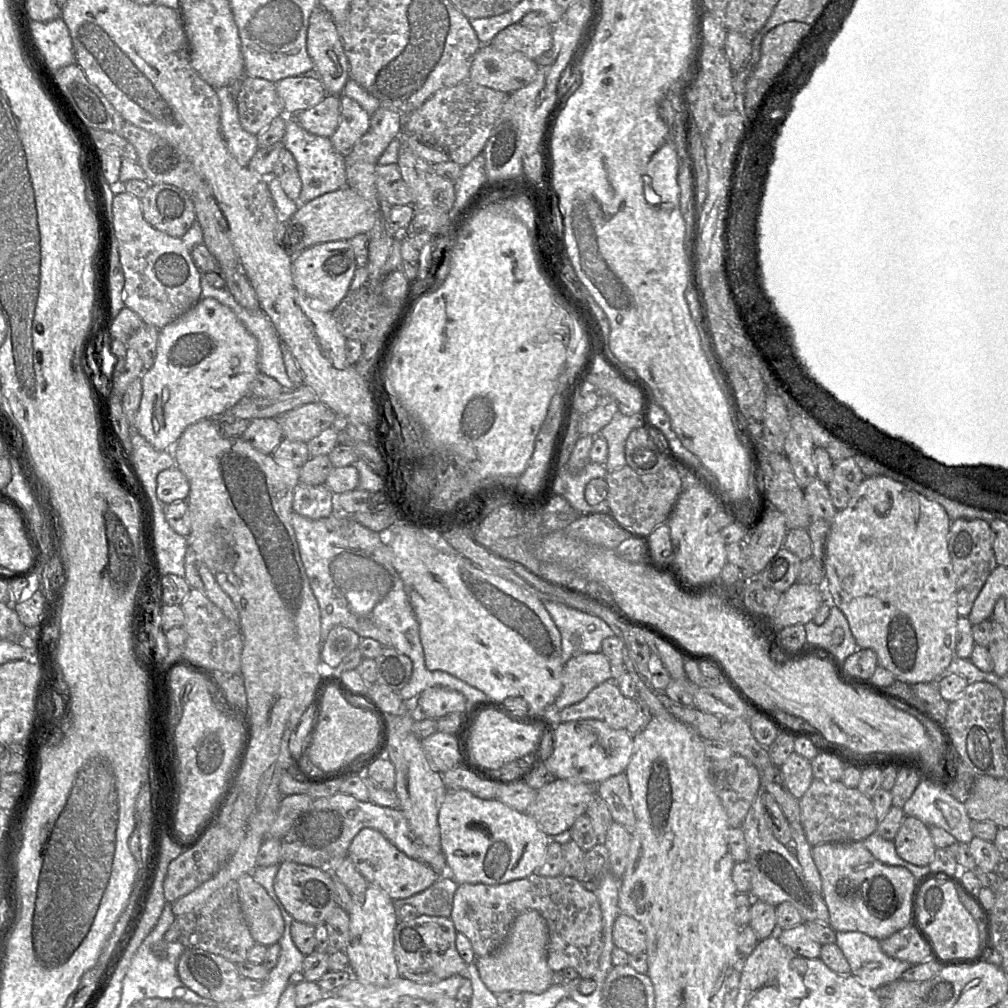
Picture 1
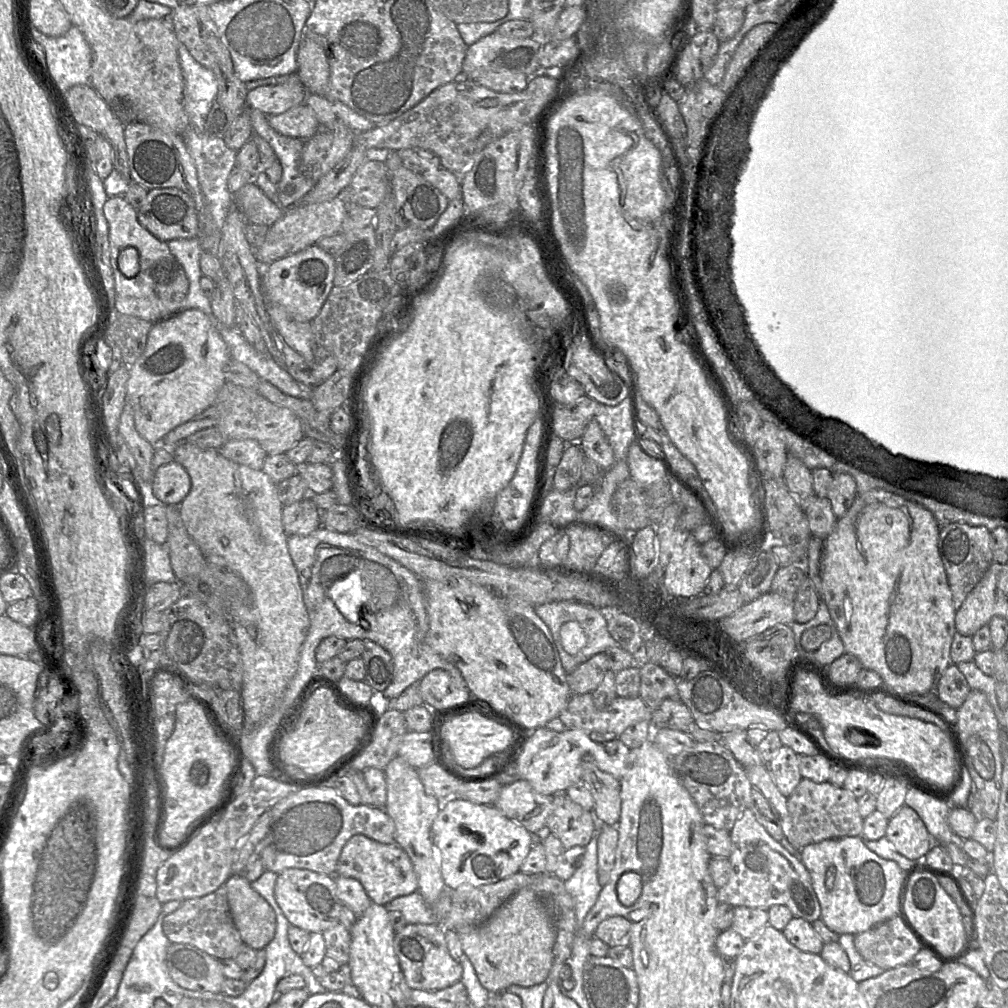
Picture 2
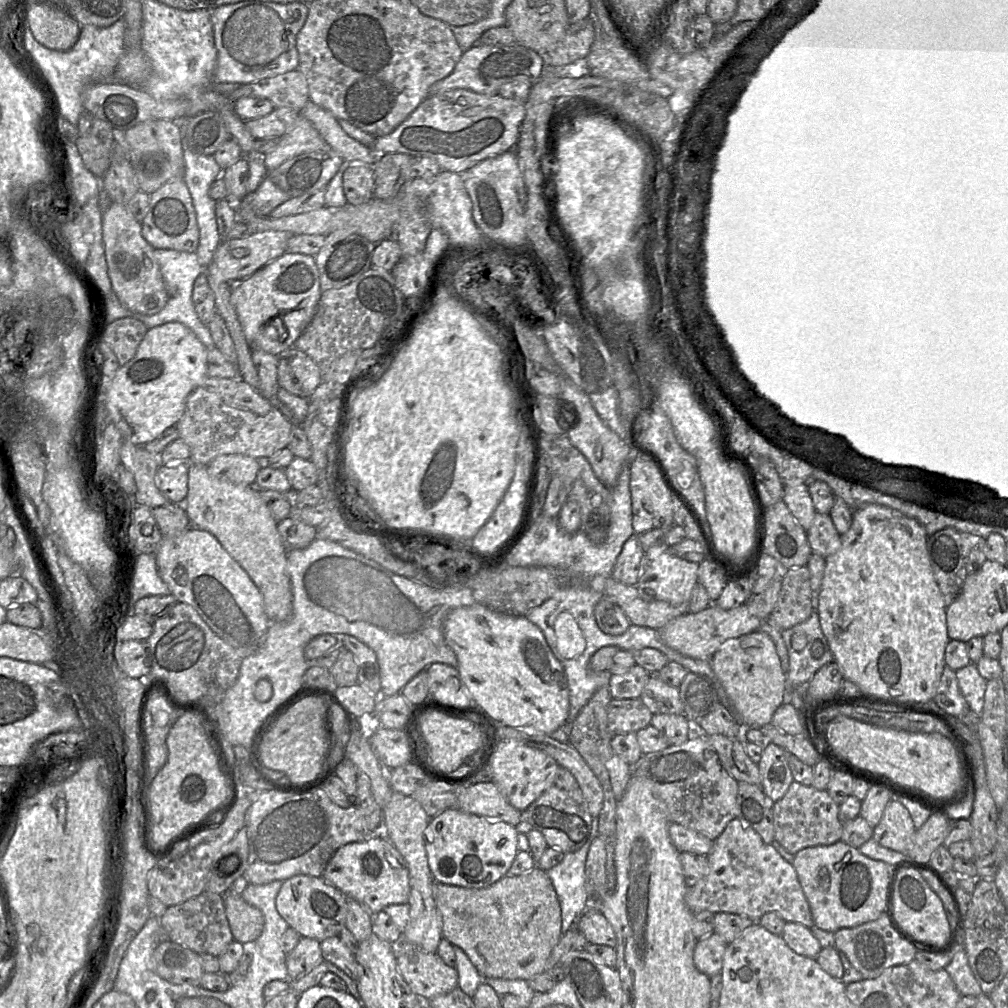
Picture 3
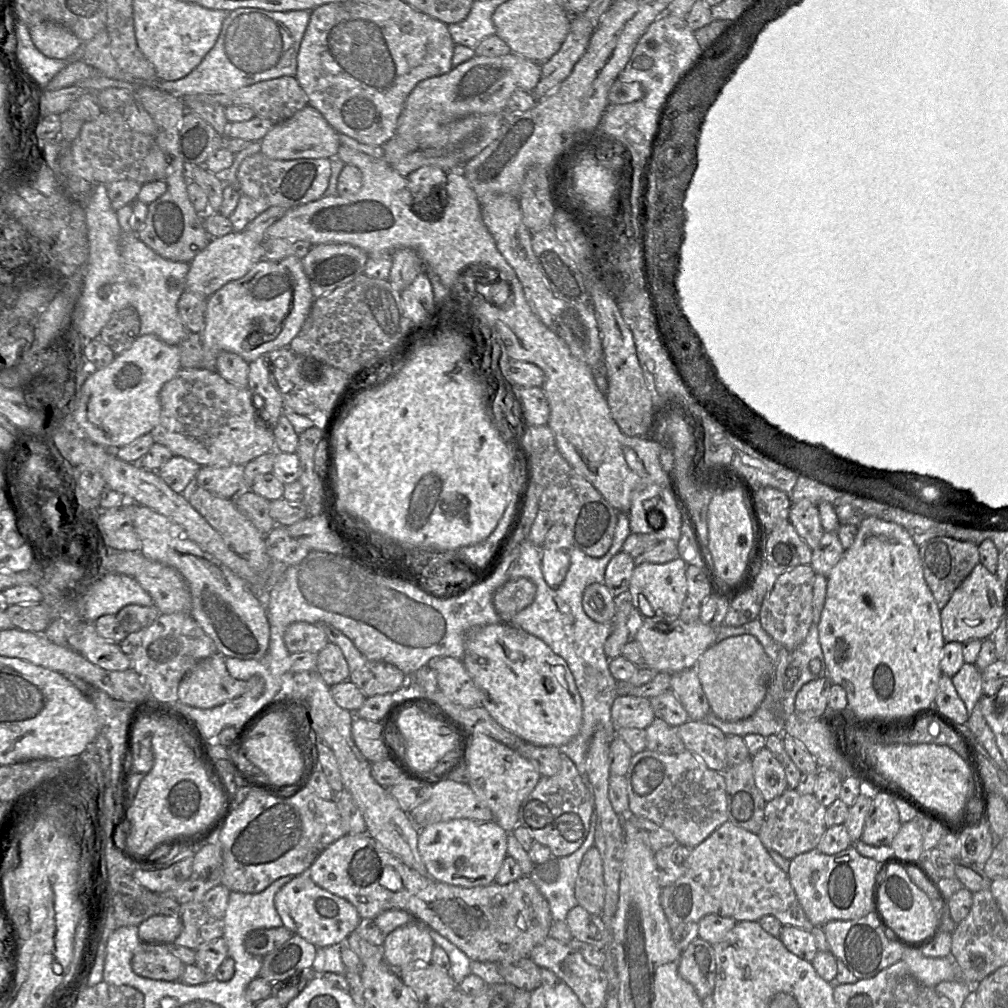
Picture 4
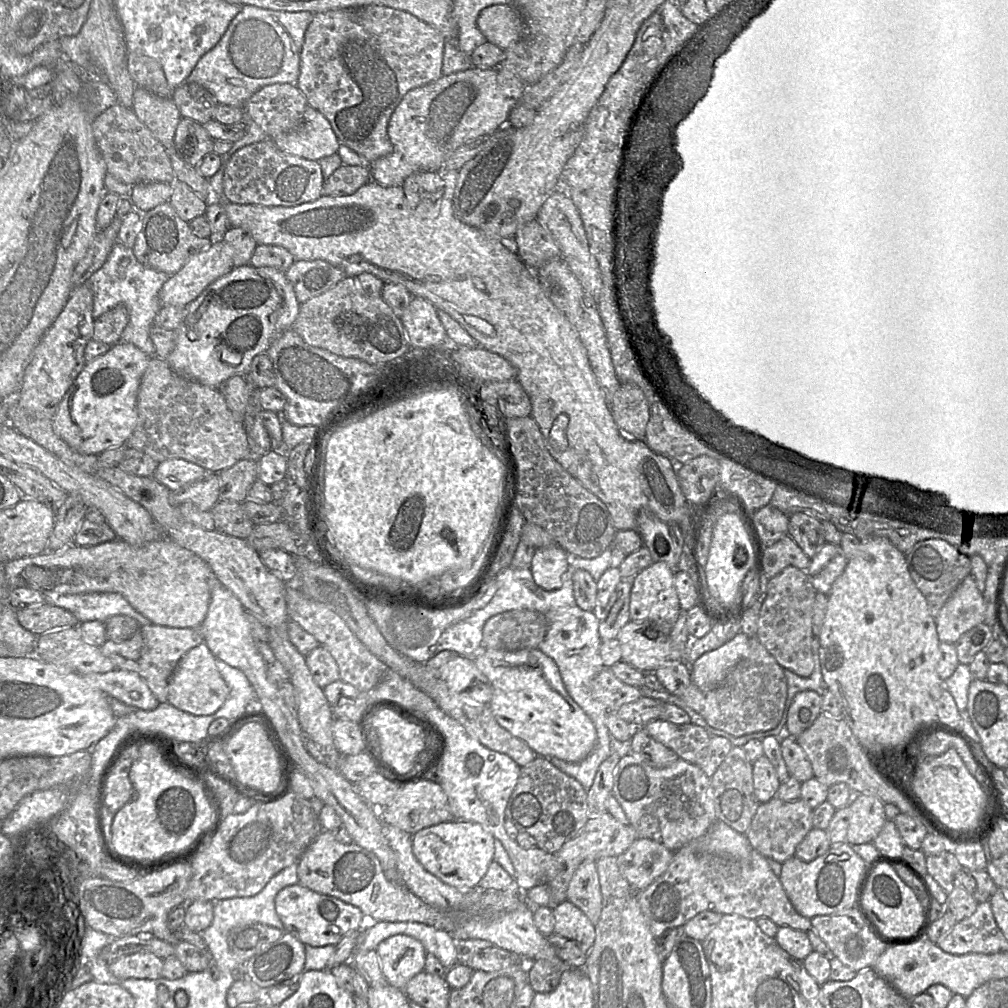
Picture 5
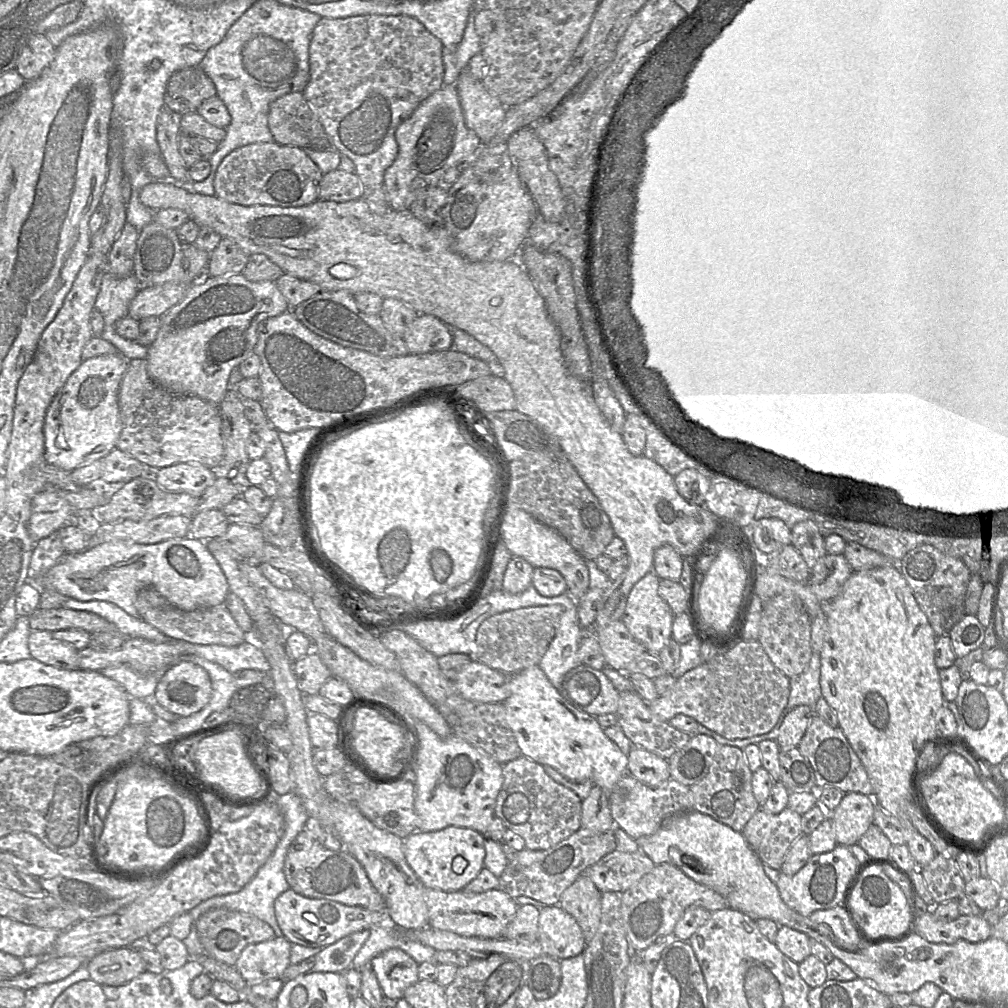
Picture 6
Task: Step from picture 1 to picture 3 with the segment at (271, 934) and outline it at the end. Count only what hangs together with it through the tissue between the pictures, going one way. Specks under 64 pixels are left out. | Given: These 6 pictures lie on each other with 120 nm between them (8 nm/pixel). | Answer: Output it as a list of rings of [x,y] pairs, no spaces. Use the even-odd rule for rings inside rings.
[[[224,894],[224,906],[228,923],[235,941],[248,943],[256,940],[264,928],[262,912],[247,903],[240,894]]]

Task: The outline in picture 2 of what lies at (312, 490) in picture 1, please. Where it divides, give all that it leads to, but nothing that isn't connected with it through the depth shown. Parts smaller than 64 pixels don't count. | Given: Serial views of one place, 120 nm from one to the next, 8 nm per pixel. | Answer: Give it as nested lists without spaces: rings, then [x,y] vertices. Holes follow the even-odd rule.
[[[307,496],[304,499],[290,505],[282,510],[282,524],[287,536],[305,536],[321,527],[321,511]]]

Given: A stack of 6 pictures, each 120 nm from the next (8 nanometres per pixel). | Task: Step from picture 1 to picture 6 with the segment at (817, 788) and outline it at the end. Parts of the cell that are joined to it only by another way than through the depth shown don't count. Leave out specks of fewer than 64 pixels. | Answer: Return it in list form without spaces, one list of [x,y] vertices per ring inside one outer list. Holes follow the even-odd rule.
[[[789,808],[779,814],[759,809],[741,833],[764,865],[780,870],[790,847],[803,835],[801,820],[802,815]]]

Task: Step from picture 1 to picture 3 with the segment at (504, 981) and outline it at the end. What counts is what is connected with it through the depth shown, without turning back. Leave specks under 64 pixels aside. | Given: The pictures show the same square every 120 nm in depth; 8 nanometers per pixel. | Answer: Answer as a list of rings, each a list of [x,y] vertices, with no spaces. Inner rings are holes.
[[[537,866],[521,875],[505,876],[481,889],[435,882],[433,897],[442,918],[443,938],[462,949],[484,978],[529,980],[542,973],[563,935],[557,894],[546,871]]]

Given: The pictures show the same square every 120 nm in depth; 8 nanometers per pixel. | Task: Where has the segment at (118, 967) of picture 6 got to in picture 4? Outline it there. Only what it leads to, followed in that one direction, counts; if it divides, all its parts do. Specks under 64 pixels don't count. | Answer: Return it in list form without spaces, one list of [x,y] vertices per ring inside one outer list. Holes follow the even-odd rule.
[[[141,943],[131,965],[137,975],[162,981],[179,981],[185,968],[164,943]]]

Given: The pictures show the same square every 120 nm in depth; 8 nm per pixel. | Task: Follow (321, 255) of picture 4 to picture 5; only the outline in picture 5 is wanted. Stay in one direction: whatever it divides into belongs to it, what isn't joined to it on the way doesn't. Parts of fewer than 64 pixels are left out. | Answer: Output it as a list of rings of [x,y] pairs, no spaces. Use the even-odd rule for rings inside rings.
[[[324,260],[295,261],[285,275],[300,304],[328,291],[346,277],[342,269]]]

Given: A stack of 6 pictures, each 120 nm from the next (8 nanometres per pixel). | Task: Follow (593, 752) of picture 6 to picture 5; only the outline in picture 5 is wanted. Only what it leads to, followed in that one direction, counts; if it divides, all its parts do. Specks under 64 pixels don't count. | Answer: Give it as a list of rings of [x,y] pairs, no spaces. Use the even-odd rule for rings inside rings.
[[[537,648],[482,649],[474,661],[492,687],[489,708],[500,726],[525,742],[537,757],[580,762],[596,743],[596,729],[583,709],[567,693],[552,658]]]

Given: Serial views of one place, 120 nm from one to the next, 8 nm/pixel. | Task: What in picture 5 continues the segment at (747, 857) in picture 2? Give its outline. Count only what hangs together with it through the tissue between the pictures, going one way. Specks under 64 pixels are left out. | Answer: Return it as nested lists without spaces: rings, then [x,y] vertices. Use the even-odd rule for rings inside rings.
[[[692,841],[676,851],[667,870],[655,879],[646,889],[634,892],[639,906],[647,919],[650,931],[655,938],[668,930],[684,926],[689,920],[703,911],[712,911],[723,915],[739,915],[748,919],[768,918],[778,927],[788,926],[807,932],[812,928],[811,920],[800,915],[787,897],[779,877],[771,870],[766,857],[752,850],[747,859],[735,859],[696,851],[698,841]]]

